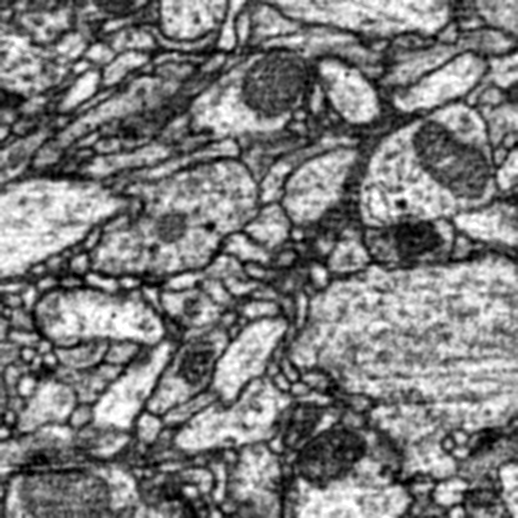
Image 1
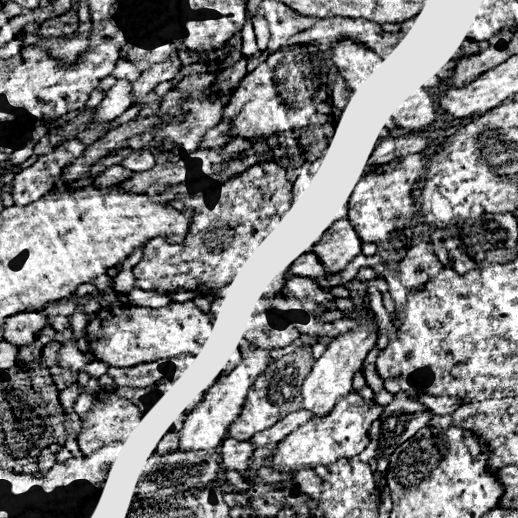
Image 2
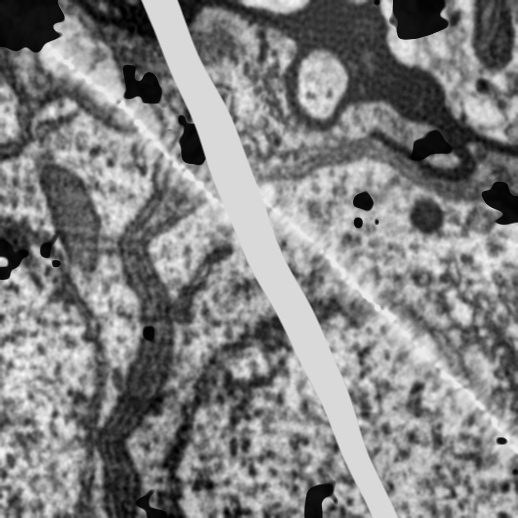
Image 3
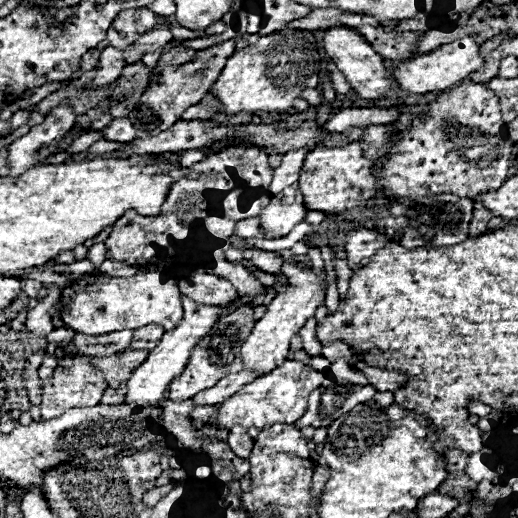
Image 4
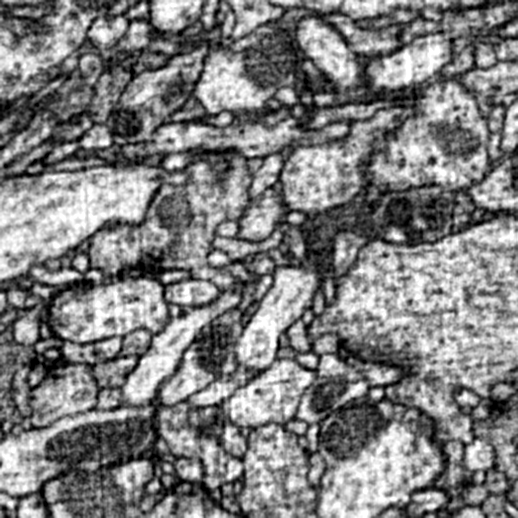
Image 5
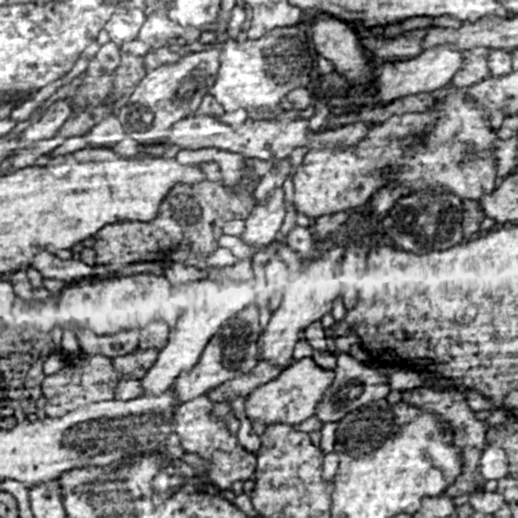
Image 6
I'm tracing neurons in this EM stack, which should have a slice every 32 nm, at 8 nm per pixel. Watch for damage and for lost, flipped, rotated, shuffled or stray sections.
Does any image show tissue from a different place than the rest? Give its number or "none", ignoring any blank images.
3

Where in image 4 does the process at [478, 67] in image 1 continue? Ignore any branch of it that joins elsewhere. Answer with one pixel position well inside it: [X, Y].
[436, 72]

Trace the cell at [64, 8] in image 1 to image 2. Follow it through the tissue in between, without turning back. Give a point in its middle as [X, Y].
[67, 50]

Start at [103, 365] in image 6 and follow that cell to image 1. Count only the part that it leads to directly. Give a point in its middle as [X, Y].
[53, 402]

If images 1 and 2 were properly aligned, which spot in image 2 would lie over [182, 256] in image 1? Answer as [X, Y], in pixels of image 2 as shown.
[229, 265]

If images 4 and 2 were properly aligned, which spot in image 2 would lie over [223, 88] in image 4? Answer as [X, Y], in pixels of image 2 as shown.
[238, 111]

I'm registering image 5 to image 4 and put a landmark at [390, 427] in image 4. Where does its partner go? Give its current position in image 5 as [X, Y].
[382, 423]

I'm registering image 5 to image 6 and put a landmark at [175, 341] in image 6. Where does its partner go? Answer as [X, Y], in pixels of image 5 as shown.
[157, 347]

